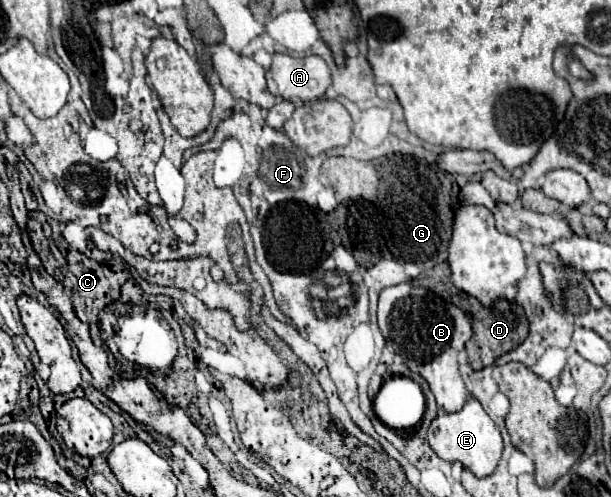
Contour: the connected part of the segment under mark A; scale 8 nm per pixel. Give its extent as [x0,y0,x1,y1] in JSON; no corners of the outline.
[266,53,330,103]

